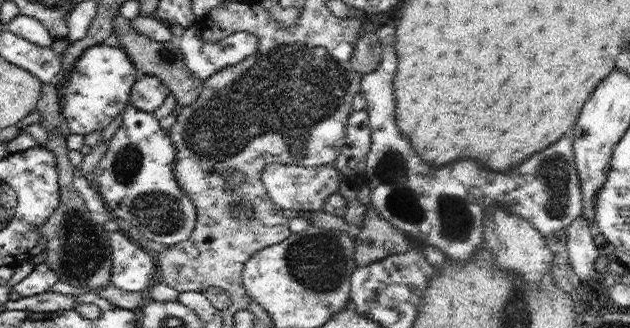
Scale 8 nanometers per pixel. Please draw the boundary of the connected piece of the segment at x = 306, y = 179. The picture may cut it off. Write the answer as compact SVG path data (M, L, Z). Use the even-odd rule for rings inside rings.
M335 162L319 167L270 163L262 169L261 177L268 196L279 207L305 212L323 211L325 200L338 191L339 184L343 180Z

